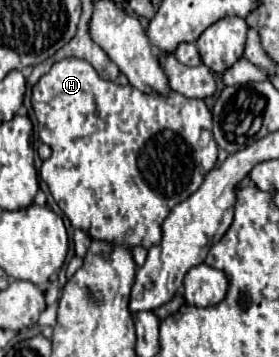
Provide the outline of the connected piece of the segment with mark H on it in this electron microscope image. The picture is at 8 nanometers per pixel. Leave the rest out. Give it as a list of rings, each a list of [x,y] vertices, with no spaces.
[[[63,59],[39,79],[33,87],[31,101],[39,123],[39,139],[53,151],[51,157],[43,161],[41,179],[47,183],[55,203],[71,225],[89,233],[91,239],[127,247],[155,247],[163,237],[163,221],[169,211],[193,195],[217,163],[211,113],[201,99],[187,99],[179,93],[153,97],[131,85],[121,87],[101,79],[87,61]]]

